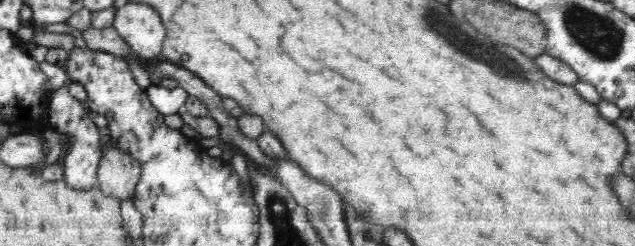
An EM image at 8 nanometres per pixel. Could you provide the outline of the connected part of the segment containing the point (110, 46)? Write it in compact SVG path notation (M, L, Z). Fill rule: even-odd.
M89 26L82 36L87 47L92 50L106 51L123 58L133 58L132 49L126 44L126 41L120 37L113 26L110 28L94 28Z

